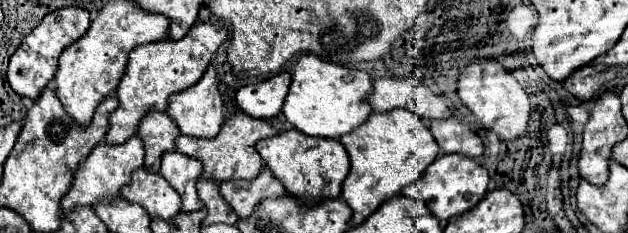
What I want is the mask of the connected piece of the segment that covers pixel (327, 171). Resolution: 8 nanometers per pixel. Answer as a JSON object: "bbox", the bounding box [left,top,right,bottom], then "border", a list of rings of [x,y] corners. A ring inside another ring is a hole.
{"bbox":[256,129,350,203],"border":[[[288,129],[280,135],[262,139],[256,149],[272,173],[284,183],[286,191],[294,197],[304,199],[306,203],[316,203],[324,197],[340,197],[342,181],[350,171],[350,161],[338,139],[308,137],[296,129]]]}

